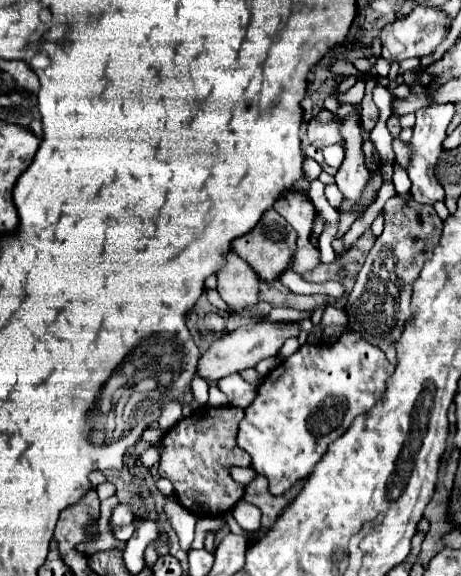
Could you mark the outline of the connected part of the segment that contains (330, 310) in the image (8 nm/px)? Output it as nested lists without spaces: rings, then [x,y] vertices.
[[[329,305],[329,307],[325,309],[321,321],[319,321],[319,327],[321,327],[321,329],[325,329],[327,325],[347,325],[347,315],[345,315],[345,311],[339,311],[339,309],[335,309],[335,307]]]

